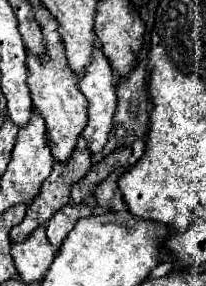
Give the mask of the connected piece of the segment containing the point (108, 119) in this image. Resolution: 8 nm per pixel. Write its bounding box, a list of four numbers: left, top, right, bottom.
[79,47,115,153]

